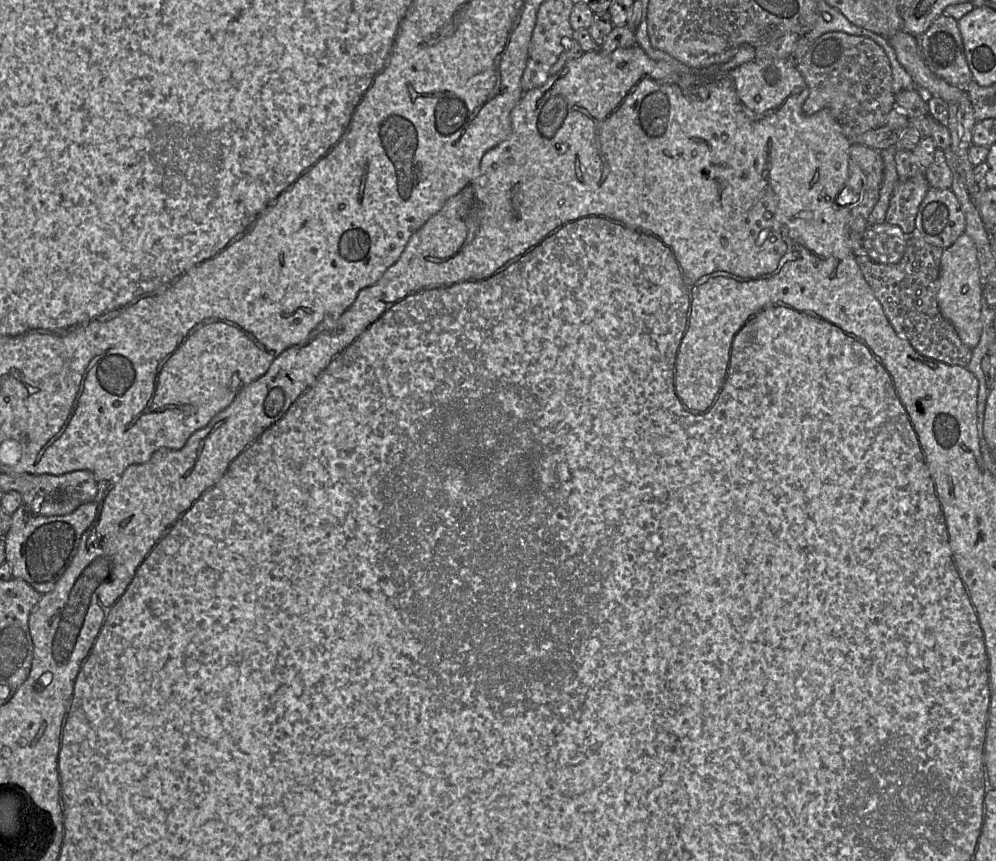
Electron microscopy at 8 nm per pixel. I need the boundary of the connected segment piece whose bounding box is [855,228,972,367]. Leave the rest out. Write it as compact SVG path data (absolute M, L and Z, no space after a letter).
M916 228L907 236L906 249L898 263L878 263L865 253L858 253L855 255L857 265L894 330L919 354L948 365L967 367L972 349L962 343L953 325L941 315L937 303L940 260L944 249L927 243Z

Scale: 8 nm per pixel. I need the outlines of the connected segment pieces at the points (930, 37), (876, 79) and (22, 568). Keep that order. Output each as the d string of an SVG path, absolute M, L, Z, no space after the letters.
M942 13L924 33L916 37L930 70L949 84L966 91L973 75L966 61L957 20Z
M843 32L825 33L811 44L797 69L809 88L803 113L812 115L829 109L847 138L878 127L895 107L889 60L871 38Z
M97 501L87 502L70 514L60 516L41 516L33 514L23 503L11 515L11 525L5 536L5 558L11 566L12 576L27 582L40 594L50 591L61 578L74 555L84 532L89 528L97 513Z

